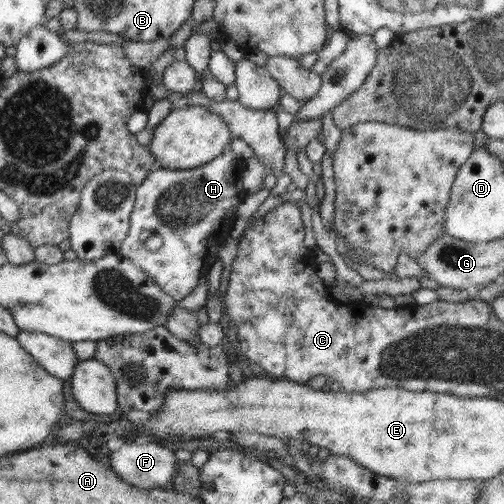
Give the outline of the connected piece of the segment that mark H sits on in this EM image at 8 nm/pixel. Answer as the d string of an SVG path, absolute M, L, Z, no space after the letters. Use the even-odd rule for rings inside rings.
M230 148L214 160L191 169L161 168L152 172L137 186L135 203L129 218L129 231L117 252L122 258L140 267L154 282L170 293L177 301L188 296L205 271L218 260L219 247L230 237L229 230L242 202L242 173L246 159L241 159ZM150 230L162 238L162 246L156 250L148 249L140 241L140 233Z

